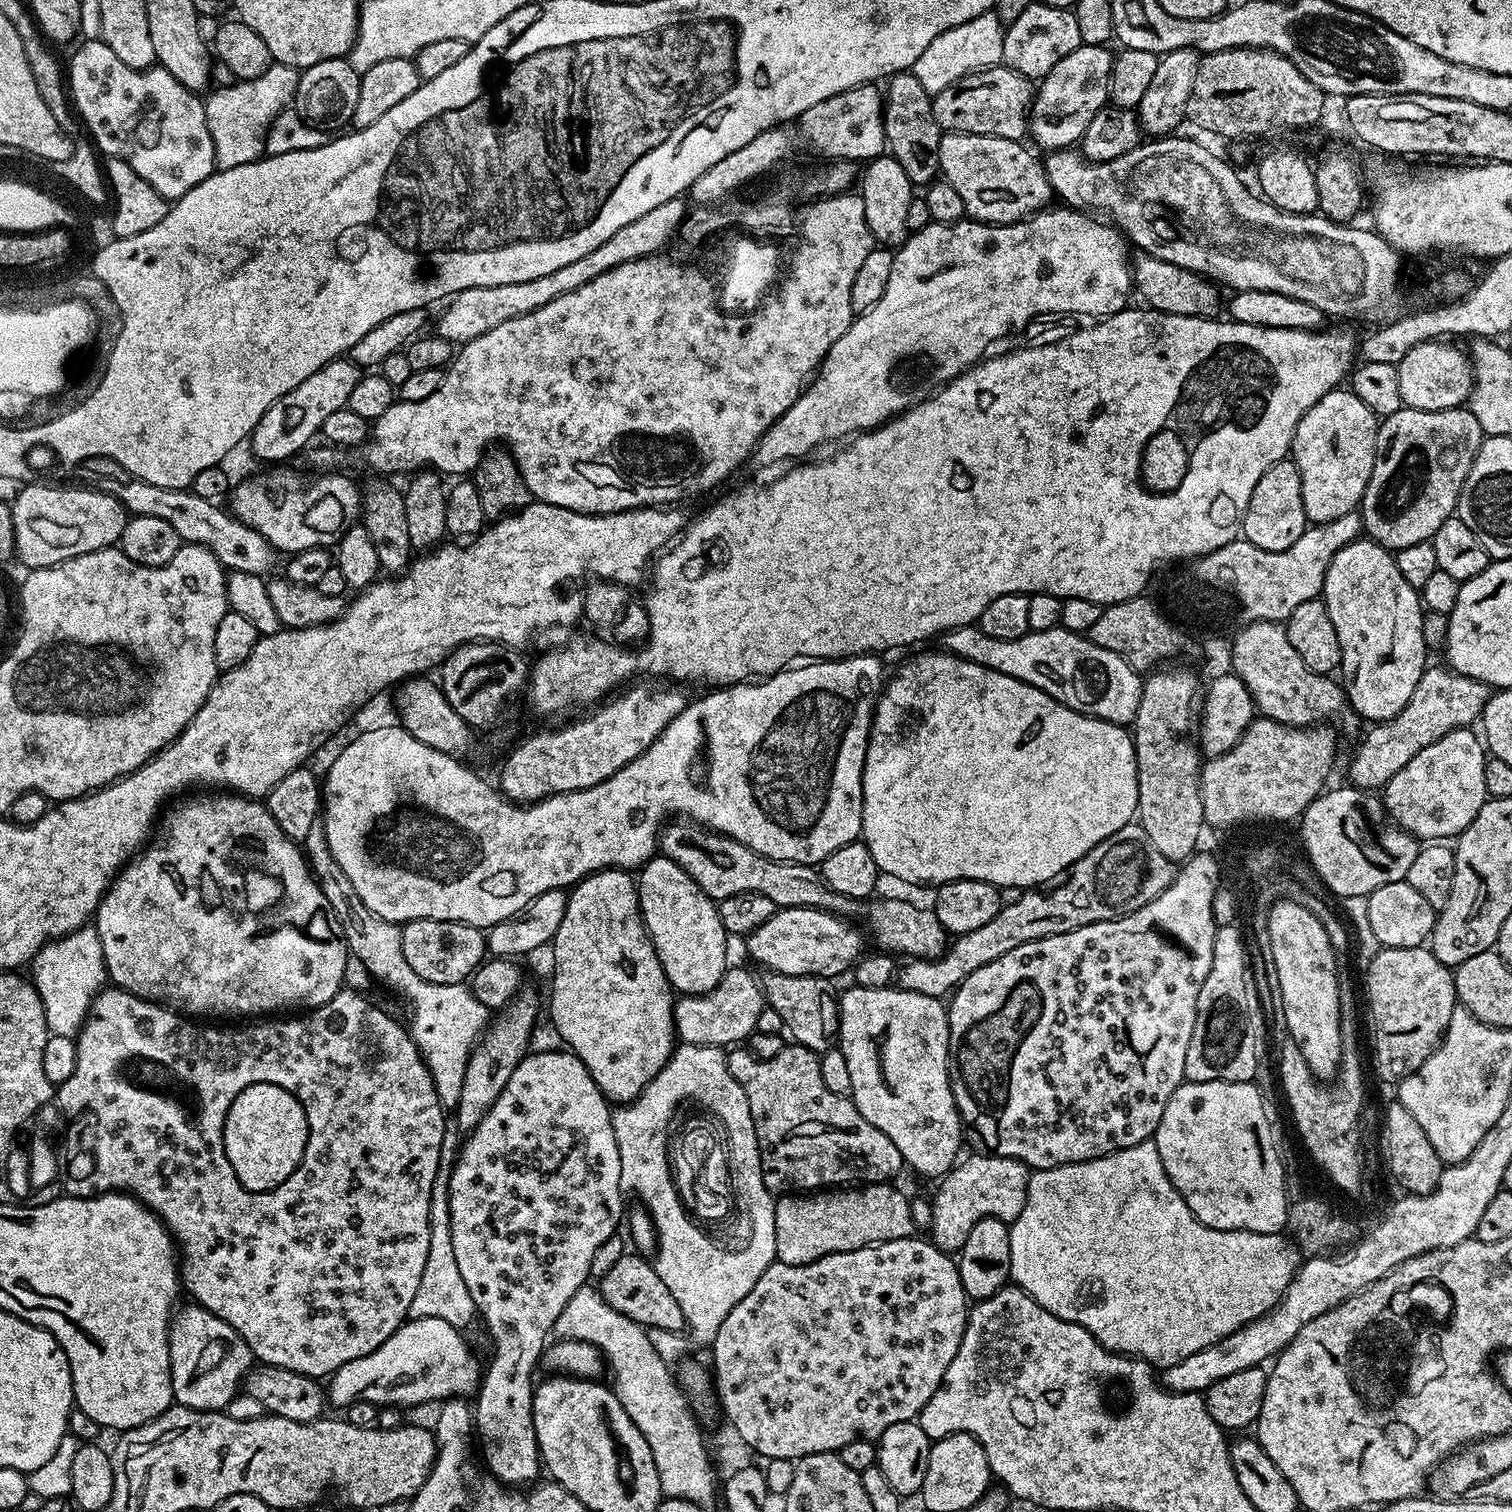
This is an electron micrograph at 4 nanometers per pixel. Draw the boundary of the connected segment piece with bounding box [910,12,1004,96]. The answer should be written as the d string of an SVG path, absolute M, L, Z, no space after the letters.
M992 12L979 15L962 26L952 27L931 42L910 71L929 95L936 95L971 72L999 65L1004 54L1003 29L1003 24Z

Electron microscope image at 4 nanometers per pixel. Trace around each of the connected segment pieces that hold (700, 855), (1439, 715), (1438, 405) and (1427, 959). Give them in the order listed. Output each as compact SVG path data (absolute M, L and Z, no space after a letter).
M691 822L669 823L658 837L658 848L662 855L670 858L670 862L678 862L678 866L698 882L701 890L717 902L740 894L760 894L770 898L777 909L820 908L823 912L832 912L856 922L865 920L868 923L867 935L870 940L872 935L877 944L875 947L897 957L904 956L900 958L937 960L950 943L949 933L945 932L942 922L938 922L931 907L919 908L904 900L873 899L871 903L851 900L826 887L813 865L771 860L750 850L742 842Z
M1447 666L1425 668L1422 678L1418 678L1418 687L1410 702L1402 706L1402 710L1394 718L1382 720L1371 725L1372 728L1364 736L1352 765L1348 768L1348 776L1353 785L1365 790L1380 790L1390 782L1420 750L1438 742L1443 735L1459 728L1475 725L1484 715L1484 707L1488 701L1490 689L1487 684L1474 678L1466 678L1453 672Z
M1439 339L1422 341L1396 365L1403 407L1446 410L1461 407L1467 401L1468 395L1472 393L1472 361L1467 351L1459 352L1450 343Z
M1421 946L1419 948L1385 948L1381 947L1380 952L1375 957L1367 961L1368 973L1364 976L1364 992L1362 988L1362 996L1368 999L1368 1024L1372 1027L1372 1064L1376 1067L1376 1072L1384 1080L1393 1080L1399 1082L1405 1080L1410 1074L1414 1074L1418 1070L1418 1066L1422 1066L1422 1062L1426 1062L1426 1058L1430 1058L1430 1054L1434 1054L1434 1050L1444 1040L1446 1030L1450 1026L1450 1014L1454 1014L1454 1010L1458 1006L1456 999L1456 987L1454 986L1453 969L1448 968L1442 962L1438 962L1438 958L1434 958L1431 947Z

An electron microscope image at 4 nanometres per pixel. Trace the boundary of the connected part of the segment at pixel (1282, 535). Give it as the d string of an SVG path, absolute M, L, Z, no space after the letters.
M1291 458L1280 460L1258 478L1258 486L1254 486L1254 494L1250 494L1250 506L1246 506L1244 515L1243 539L1258 546L1258 550L1286 550L1302 538L1309 524L1302 506L1302 478L1298 466Z

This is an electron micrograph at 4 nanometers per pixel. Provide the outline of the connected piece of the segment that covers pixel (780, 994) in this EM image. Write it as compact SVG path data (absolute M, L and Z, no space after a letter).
M769 971L763 975L759 981L765 1005L782 1017L784 1032L789 1037L792 1035L795 1043L814 1053L829 1052L840 1035L840 1005L837 989L832 989L833 981L826 976L791 976Z

